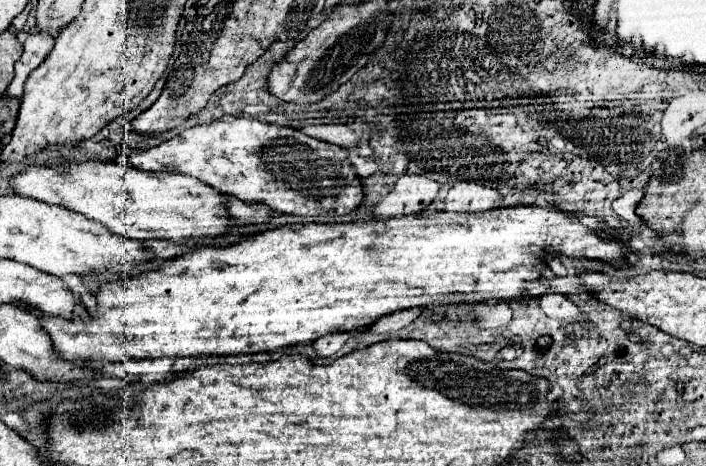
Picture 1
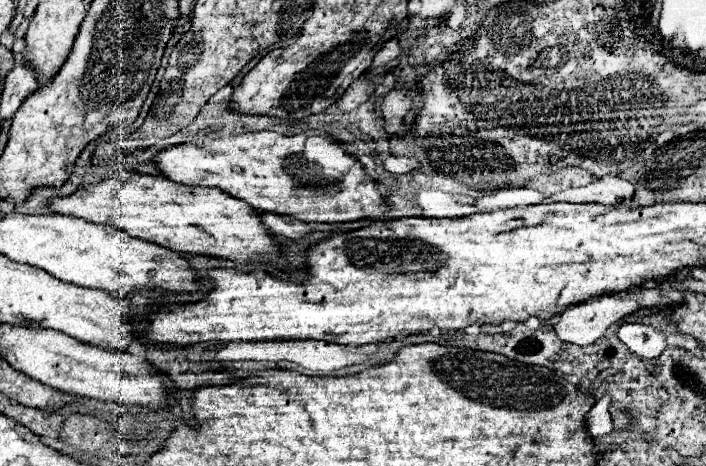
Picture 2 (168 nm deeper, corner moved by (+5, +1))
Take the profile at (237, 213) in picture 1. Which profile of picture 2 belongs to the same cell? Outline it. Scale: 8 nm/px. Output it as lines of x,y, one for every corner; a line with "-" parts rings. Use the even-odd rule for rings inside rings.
266,212
266,214
260,214
260,218
268,230
272,230
288,240
302,240
304,236
308,236
312,232
310,224
300,222
296,218
290,218
290,216
276,216
276,214

